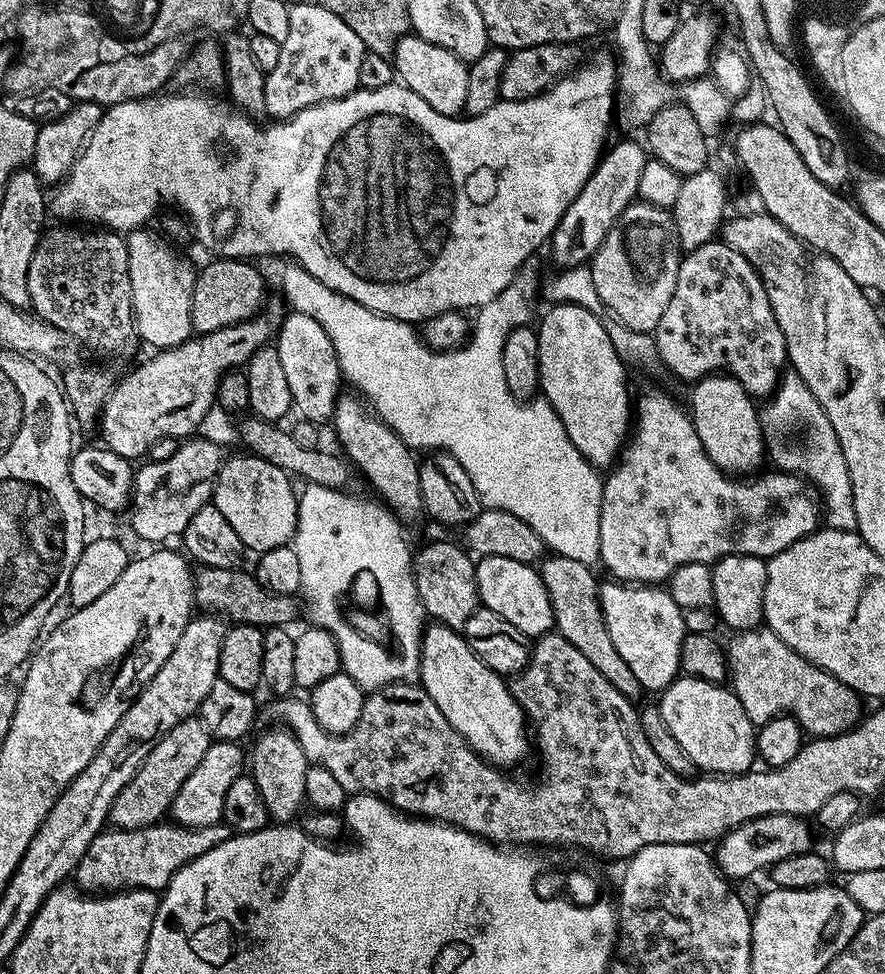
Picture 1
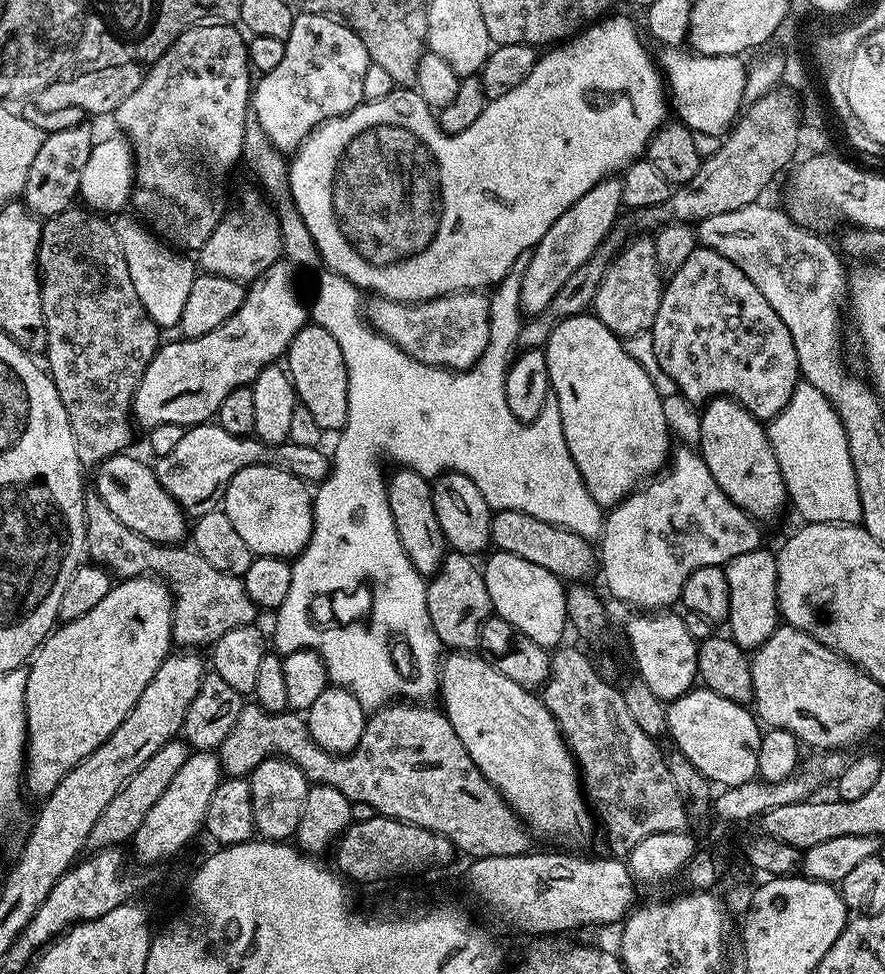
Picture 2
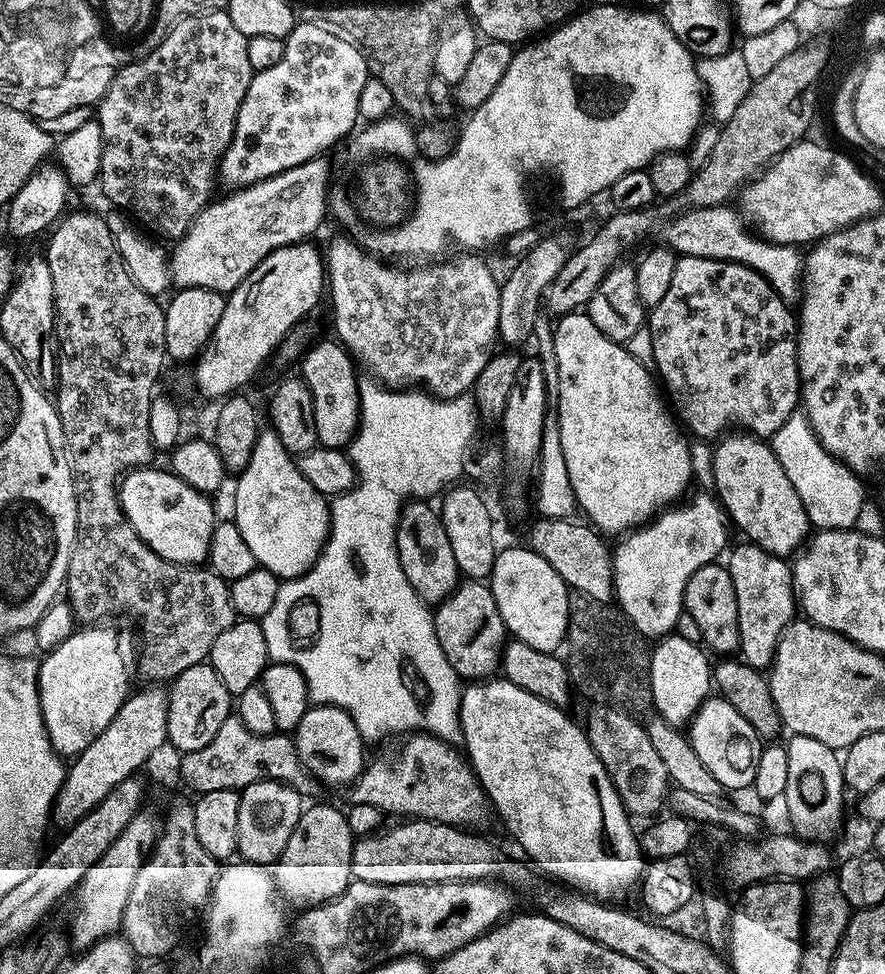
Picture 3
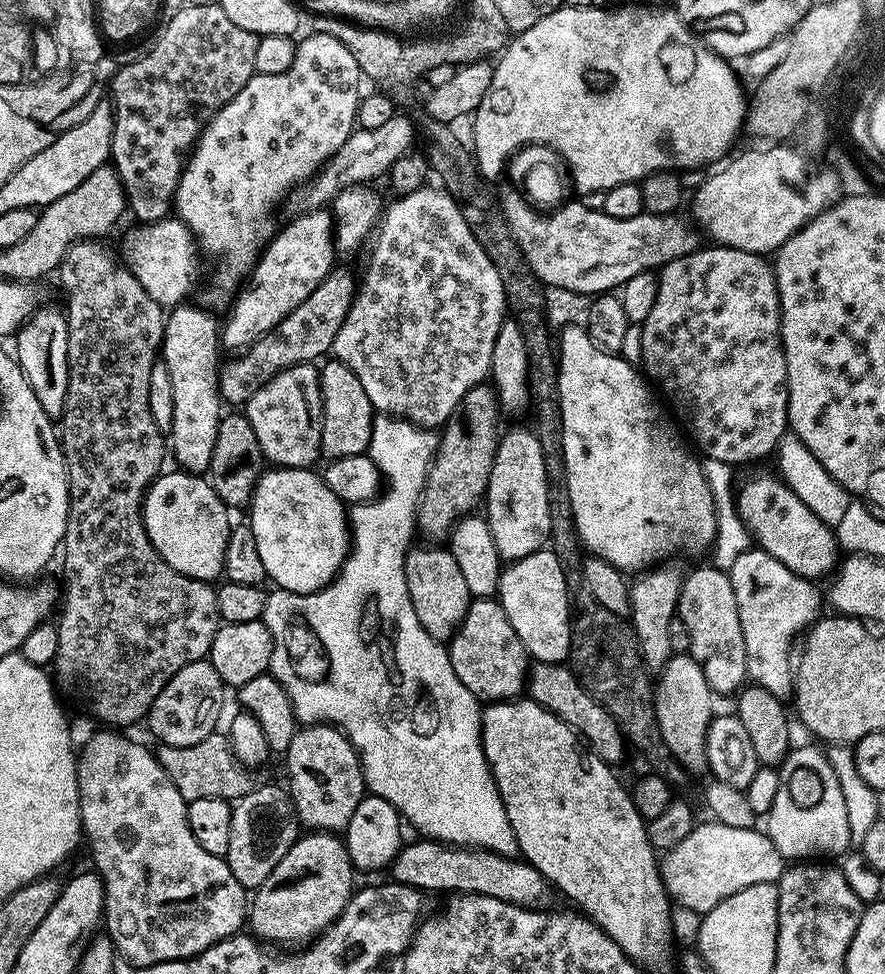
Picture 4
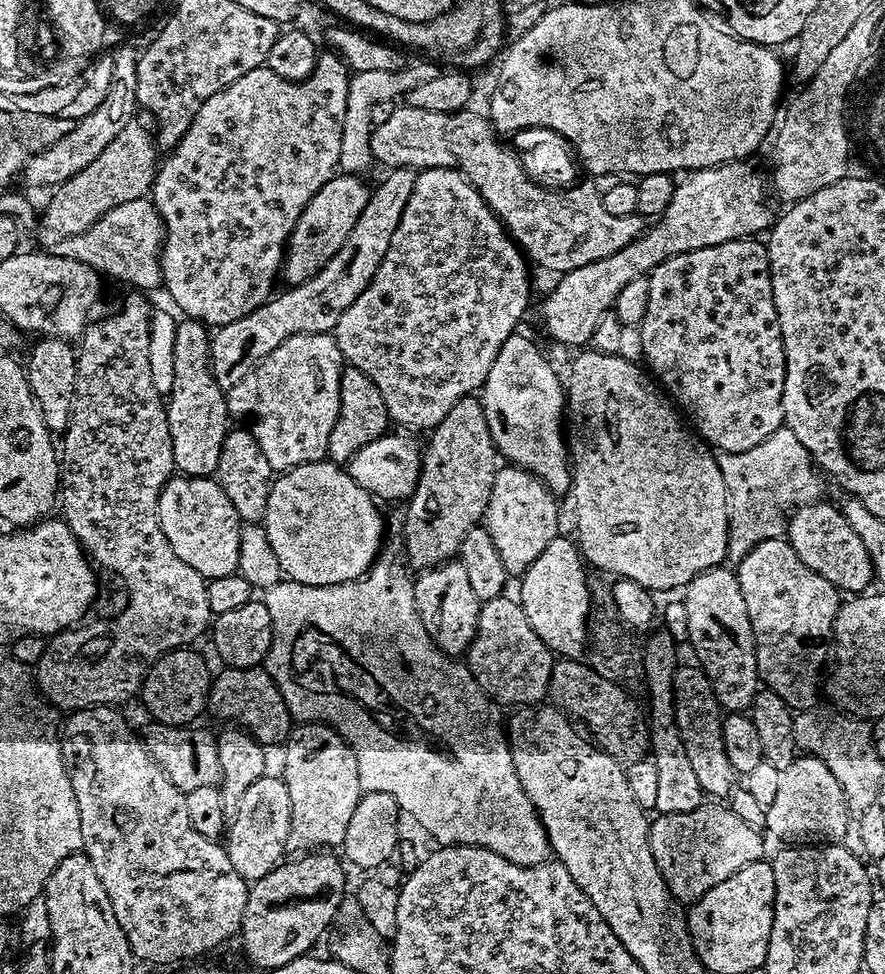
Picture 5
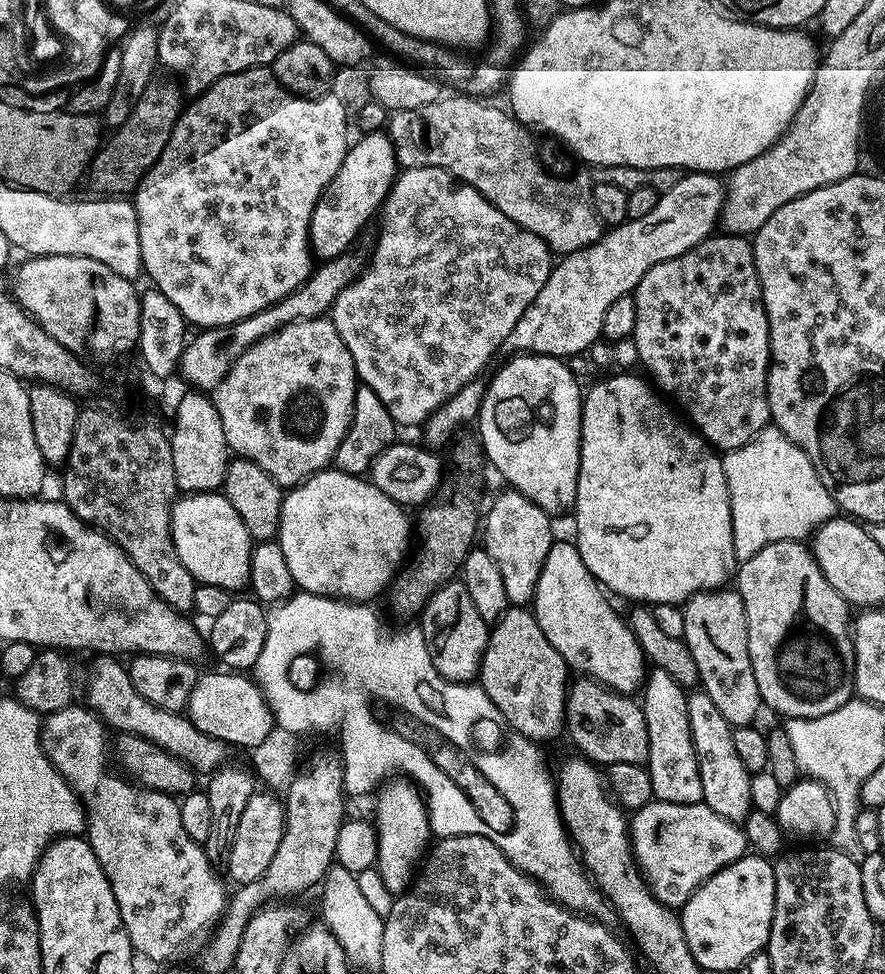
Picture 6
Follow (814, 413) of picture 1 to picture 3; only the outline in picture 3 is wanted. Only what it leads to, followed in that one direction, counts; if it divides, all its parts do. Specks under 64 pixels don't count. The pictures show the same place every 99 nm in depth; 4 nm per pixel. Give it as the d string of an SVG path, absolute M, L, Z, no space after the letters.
M803 411L792 412L790 418L786 418L786 422L782 422L782 426L778 426L776 433L770 437L770 443L782 470L786 470L786 478L790 478L798 498L802 498L802 506L806 506L808 522L813 529L852 530L859 525L856 523L864 512L861 477L825 450Z

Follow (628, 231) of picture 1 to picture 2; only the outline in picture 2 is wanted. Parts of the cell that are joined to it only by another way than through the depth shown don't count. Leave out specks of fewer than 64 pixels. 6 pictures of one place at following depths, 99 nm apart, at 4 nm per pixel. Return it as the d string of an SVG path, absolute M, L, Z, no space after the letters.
M629 239L613 256L612 263L598 286L594 301L594 315L621 338L632 337L651 329L658 314L662 291L661 281L656 281L656 276L661 275L661 270L656 265L655 239L631 240Z

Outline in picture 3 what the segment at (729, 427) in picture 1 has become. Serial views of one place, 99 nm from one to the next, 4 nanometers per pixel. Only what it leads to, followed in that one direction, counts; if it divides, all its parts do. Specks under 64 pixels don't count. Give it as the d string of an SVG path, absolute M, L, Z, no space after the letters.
M739 430L719 437L712 448L712 473L714 474L712 488L716 499L720 501L729 521L735 527L737 524L748 535L745 537L751 543L781 558L799 553L810 536L806 506L802 506L802 498L798 498L790 478L786 478L786 470L782 470L767 439Z

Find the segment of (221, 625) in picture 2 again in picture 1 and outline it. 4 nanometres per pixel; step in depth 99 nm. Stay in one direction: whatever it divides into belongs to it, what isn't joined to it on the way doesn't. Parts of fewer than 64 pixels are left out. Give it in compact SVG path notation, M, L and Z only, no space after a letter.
M201 567L194 576L194 600L197 605L200 604L205 613L215 614L221 618L227 618L229 621L237 624L255 624L264 628L282 628L291 625L291 620L296 615L301 615L302 608L298 603L296 596L287 596L286 594L274 594L268 592L256 581L255 575L251 571L243 572L243 567L234 568L205 568Z

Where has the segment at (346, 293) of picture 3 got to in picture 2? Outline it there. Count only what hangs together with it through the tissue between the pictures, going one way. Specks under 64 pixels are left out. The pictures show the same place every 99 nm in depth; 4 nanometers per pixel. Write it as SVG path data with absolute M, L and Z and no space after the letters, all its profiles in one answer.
M479 291L449 292L433 300L424 300L420 304L398 304L394 300L374 298L366 308L366 318L374 325L377 332L390 338L406 354L410 354L418 362L426 362L430 366L463 370L471 368L478 362L480 355L486 350L490 338L490 310L488 296Z

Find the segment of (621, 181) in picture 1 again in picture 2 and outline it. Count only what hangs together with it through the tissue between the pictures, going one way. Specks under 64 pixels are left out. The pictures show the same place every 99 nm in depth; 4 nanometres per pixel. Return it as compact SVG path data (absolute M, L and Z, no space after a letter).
M619 175L607 176L600 180L598 186L586 190L578 202L542 238L532 249L528 257L528 265L522 274L522 290L520 291L520 310L529 317L539 316L548 311L550 298L562 290L563 284L592 257L600 248L600 243L617 225L616 215L622 212L622 182Z

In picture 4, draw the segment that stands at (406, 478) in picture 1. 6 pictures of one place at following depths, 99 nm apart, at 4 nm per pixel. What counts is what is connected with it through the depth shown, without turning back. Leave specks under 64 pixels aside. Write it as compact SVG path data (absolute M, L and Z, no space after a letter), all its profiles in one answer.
M420 542L420 545L409 547L404 553L404 573L406 574L406 590L410 594L410 602L414 602L414 614L418 614L418 622L422 622L422 630L430 634L430 638L441 642L451 641L466 610L473 602L473 596L466 586L462 570L458 570L458 562L454 562L454 554L447 548L440 548L432 542Z

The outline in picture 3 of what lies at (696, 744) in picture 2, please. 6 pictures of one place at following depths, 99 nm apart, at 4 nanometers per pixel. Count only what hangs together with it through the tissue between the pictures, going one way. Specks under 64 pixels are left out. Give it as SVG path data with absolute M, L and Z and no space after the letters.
M709 698L696 711L686 735L692 745L694 754L702 758L702 766L716 779L723 788L751 789L754 782L754 770L758 770L758 758L762 741L754 726L734 710L734 706L723 698Z

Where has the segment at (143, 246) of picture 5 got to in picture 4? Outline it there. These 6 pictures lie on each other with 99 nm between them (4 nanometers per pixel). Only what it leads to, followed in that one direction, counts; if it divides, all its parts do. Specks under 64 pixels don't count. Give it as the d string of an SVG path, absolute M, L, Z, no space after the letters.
M165 218L136 227L140 228L134 229L124 244L126 267L146 290L146 294L154 298L154 302L158 302L165 310L171 309L187 297L184 295L191 290L192 279L196 276L193 229L179 218Z

